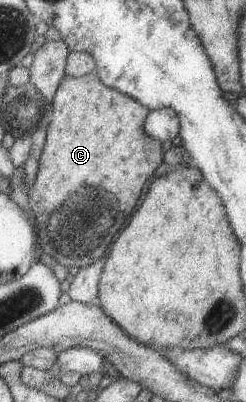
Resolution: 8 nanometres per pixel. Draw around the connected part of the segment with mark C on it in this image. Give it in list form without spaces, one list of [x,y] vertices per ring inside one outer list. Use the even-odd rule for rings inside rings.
[[[94,71],[79,77],[64,74],[60,79],[51,100],[45,141],[37,158],[35,178],[28,187],[27,201],[34,214],[38,249],[64,269],[88,266],[108,252],[122,216],[130,216],[146,178],[163,162],[161,142],[142,132],[146,114],[148,110],[136,100],[104,86]]]

